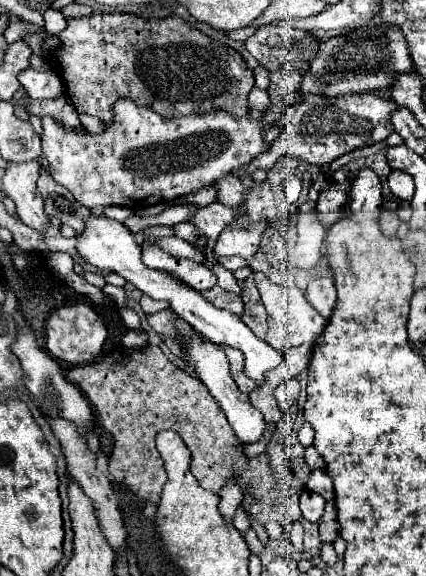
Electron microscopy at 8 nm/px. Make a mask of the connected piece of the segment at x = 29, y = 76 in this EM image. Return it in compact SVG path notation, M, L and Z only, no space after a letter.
M27 68L19 72L17 80L31 98L57 98L63 90L63 82L55 72L37 72Z

